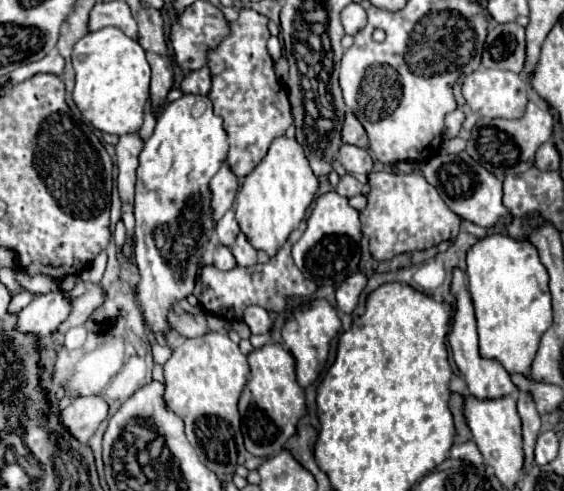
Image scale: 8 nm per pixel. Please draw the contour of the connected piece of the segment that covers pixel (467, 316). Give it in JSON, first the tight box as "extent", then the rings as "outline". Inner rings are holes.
{"extent":[449,267,517,399],"outline":[[[455,267],[453,273],[451,273],[451,293],[455,297],[455,315],[453,315],[453,329],[449,333],[449,345],[451,345],[451,351],[453,351],[453,359],[455,359],[459,371],[463,373],[463,377],[467,381],[469,393],[479,397],[479,399],[489,399],[489,397],[493,399],[493,397],[511,395],[517,389],[511,383],[511,377],[503,369],[503,365],[495,359],[481,357],[481,353],[479,353],[479,339],[477,339],[477,327],[475,327],[475,309],[473,309],[471,293],[467,289],[465,273],[459,267]]]}

